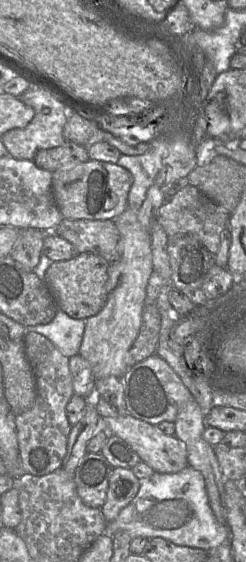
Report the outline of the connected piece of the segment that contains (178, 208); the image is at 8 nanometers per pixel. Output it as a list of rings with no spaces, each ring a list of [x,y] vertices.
[[[189,184],[179,190],[170,202],[160,207],[157,223],[163,227],[168,237],[183,234],[196,236],[204,247],[215,255],[219,250],[221,236],[228,228],[229,218],[230,214],[223,207]]]

